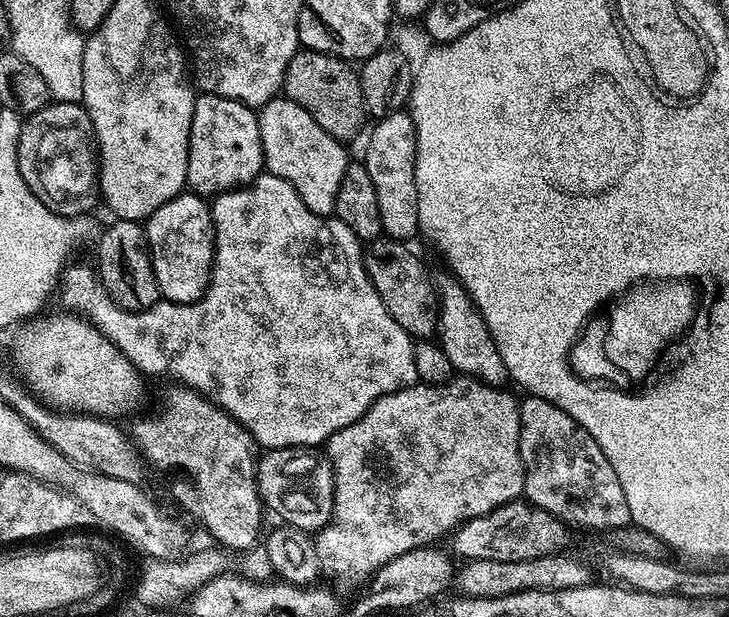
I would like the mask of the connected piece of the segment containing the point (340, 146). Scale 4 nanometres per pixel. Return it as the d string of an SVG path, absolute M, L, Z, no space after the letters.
M277 98L267 100L258 109L260 121L260 141L264 151L264 168L269 173L294 186L298 198L304 205L319 216L332 216L336 211L338 186L342 186L342 174L350 156L343 143L336 140L302 106L293 100Z

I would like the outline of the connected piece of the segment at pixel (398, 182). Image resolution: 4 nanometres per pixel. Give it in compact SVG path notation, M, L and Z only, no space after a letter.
M401 110L390 114L389 116L381 116L375 121L376 124L367 133L368 145L364 148L364 156L362 156L362 163L366 166L366 170L370 170L370 178L374 181L374 190L378 190L378 214L382 218L382 233L390 240L403 240L405 242L411 241L411 236L414 237L420 231L420 223L418 222L418 186L416 185L416 131L414 130L414 122L411 115L407 111Z

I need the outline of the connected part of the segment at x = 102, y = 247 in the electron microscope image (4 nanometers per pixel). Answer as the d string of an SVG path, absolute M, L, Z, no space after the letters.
M119 218L111 221L113 224L100 236L100 245L96 248L96 264L98 279L108 291L108 297L120 308L127 312L144 312L162 300L160 287L154 278L154 266L150 249L146 243L144 224L134 220L121 220Z

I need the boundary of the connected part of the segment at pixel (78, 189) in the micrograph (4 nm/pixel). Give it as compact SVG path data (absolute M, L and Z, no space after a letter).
M49 102L21 123L18 170L33 194L60 216L84 216L98 204L96 131L83 103Z

